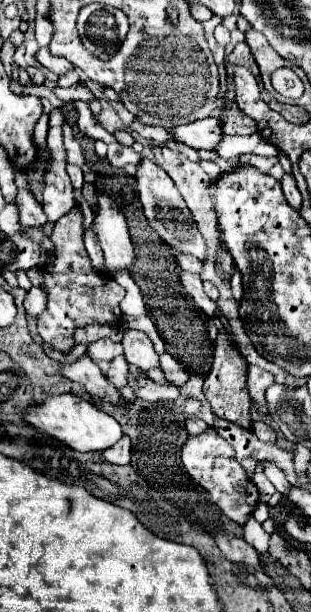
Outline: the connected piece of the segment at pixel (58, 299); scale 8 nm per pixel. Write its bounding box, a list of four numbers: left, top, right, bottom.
[36,207,126,353]

